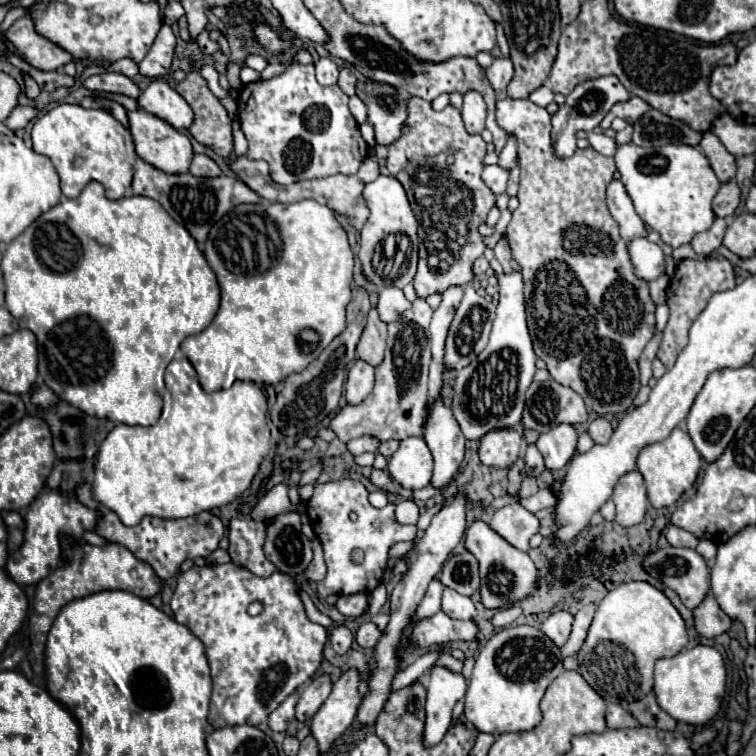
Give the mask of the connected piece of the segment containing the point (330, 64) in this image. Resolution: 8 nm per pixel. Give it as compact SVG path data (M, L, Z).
M321 57L317 63L317 81L321 85L335 85L337 83L337 77L339 77L339 67L333 59L329 57Z

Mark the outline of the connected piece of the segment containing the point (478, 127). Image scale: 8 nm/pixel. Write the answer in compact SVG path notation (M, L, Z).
M467 91L463 97L461 107L463 123L469 133L481 133L485 129L485 117L487 117L487 105L479 91Z

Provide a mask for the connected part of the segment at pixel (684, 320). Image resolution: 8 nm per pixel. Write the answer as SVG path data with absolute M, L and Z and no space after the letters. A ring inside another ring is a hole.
M681 259L675 269L675 277L671 279L669 291L667 291L667 305L669 305L669 321L663 333L661 347L657 351L657 359L671 369L675 365L677 355L687 345L687 333L691 323L699 317L699 313L705 309L709 297L719 291L727 291L735 287L735 273L727 259Z

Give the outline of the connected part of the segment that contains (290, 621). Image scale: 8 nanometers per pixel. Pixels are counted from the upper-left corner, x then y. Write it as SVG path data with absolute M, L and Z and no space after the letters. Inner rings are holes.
M235 563L225 565L205 565L191 567L185 573L179 573L177 587L171 599L171 609L175 621L189 627L205 645L205 653L213 677L213 695L209 707L209 723L213 729L227 725L259 725L301 685L309 683L321 661L323 647L329 639L329 631L313 623L303 607L299 597L299 585L289 575L275 571L269 577L257 577L251 571L237 567ZM259 601L263 611L255 617L247 613L249 603Z

